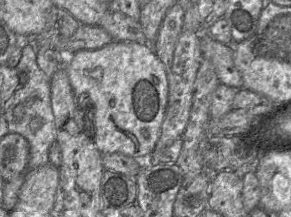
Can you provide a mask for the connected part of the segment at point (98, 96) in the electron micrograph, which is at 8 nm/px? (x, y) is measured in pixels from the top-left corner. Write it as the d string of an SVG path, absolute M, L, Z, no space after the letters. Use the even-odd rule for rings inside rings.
M113 40L102 48L68 55L66 70L76 113L79 106L84 107L83 112L89 105L92 107L90 136L97 149L103 155L120 153L139 160L148 158L159 139L168 102L165 66L152 45Z

